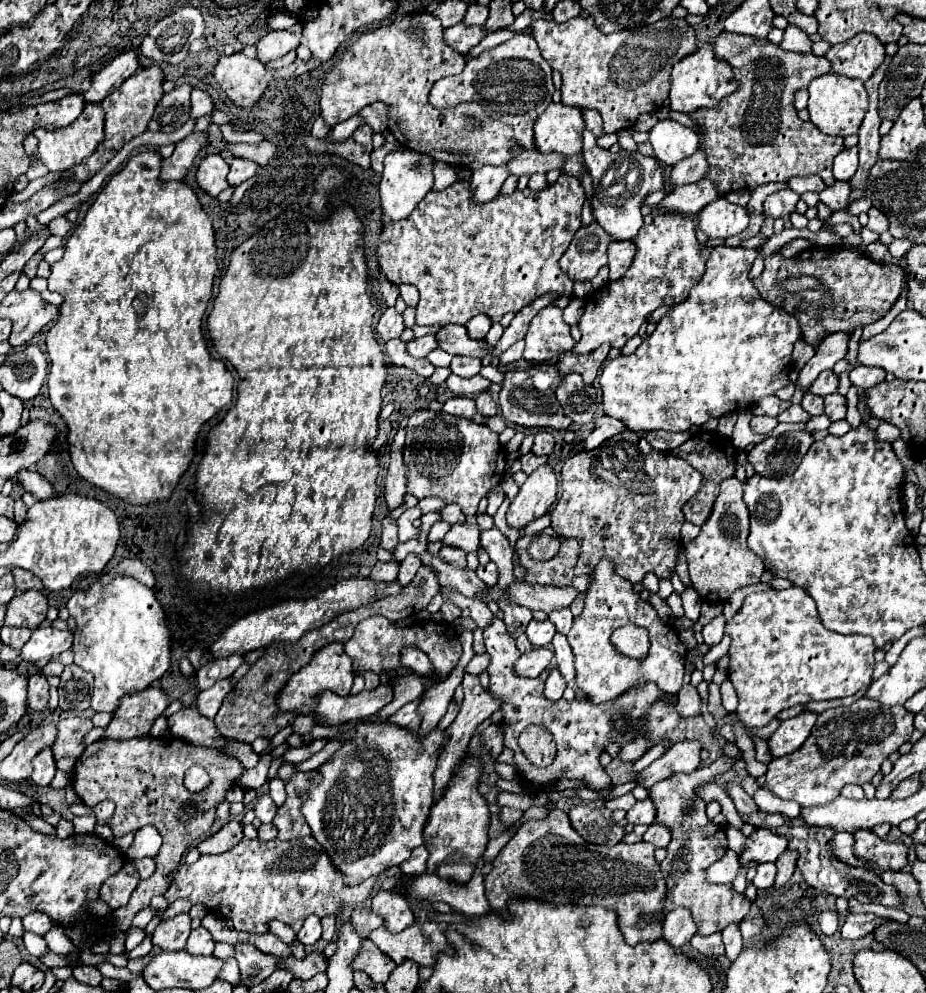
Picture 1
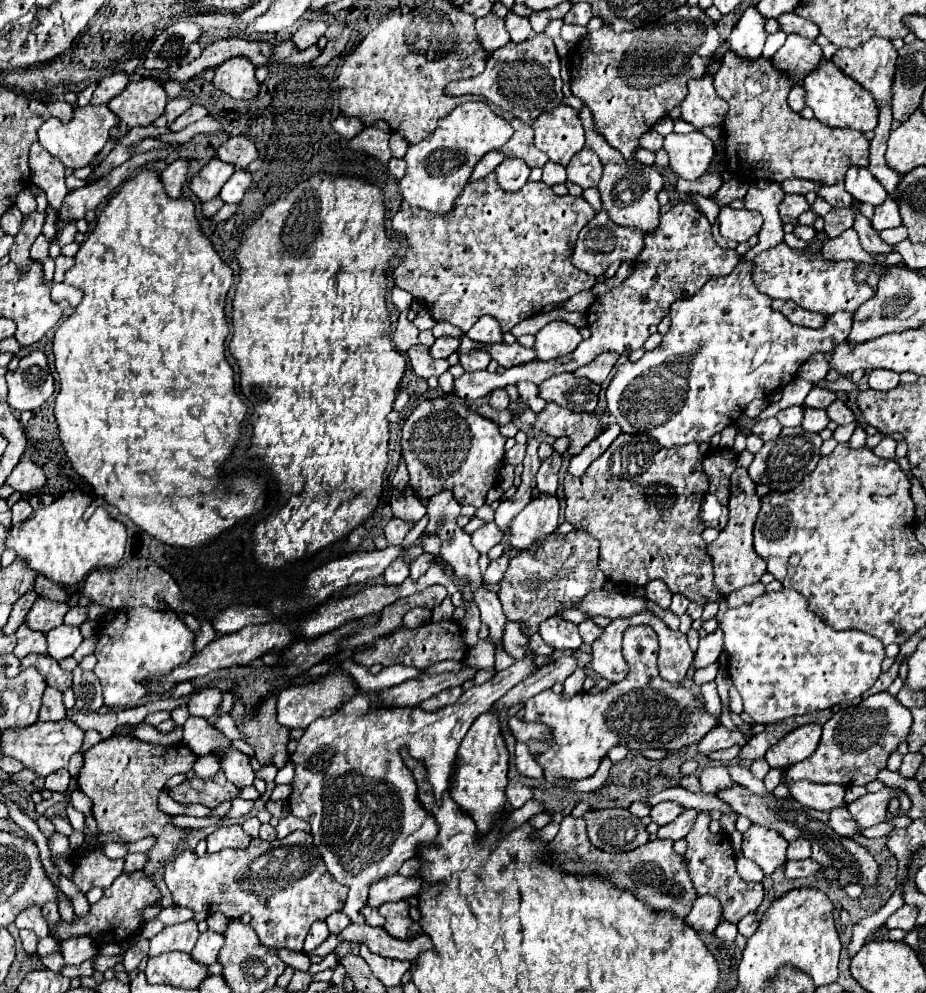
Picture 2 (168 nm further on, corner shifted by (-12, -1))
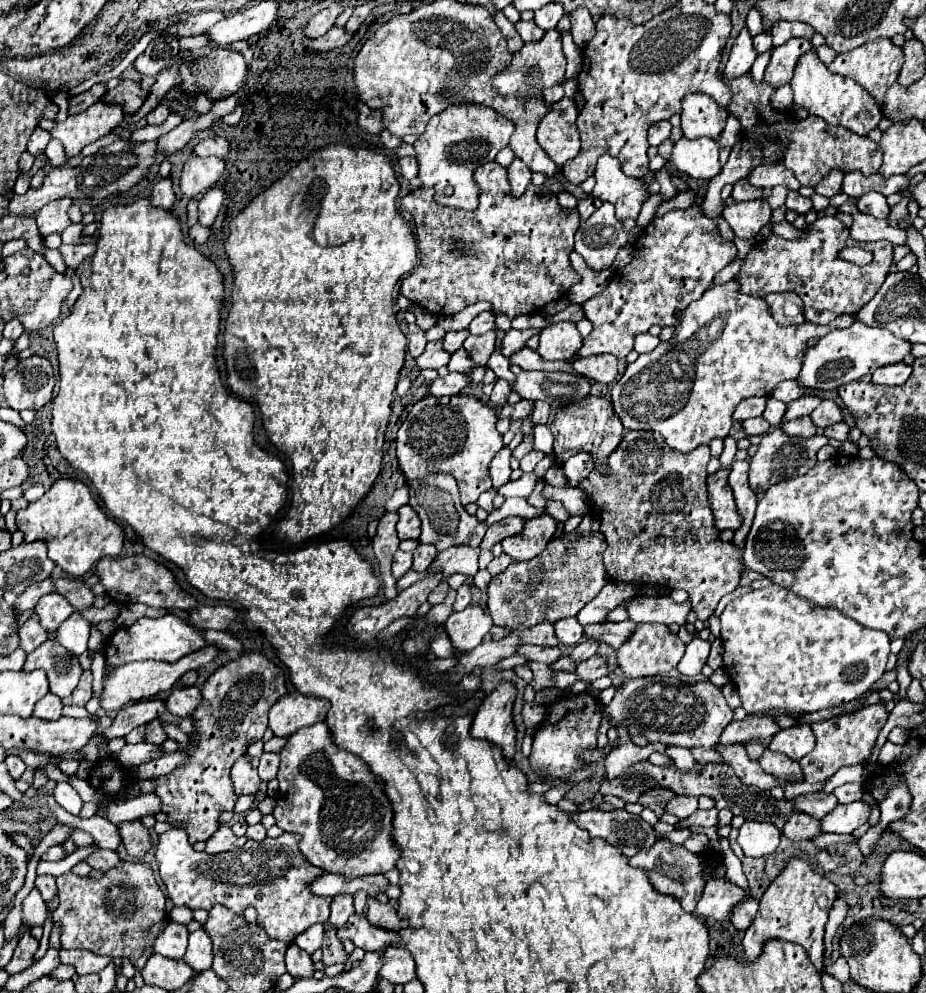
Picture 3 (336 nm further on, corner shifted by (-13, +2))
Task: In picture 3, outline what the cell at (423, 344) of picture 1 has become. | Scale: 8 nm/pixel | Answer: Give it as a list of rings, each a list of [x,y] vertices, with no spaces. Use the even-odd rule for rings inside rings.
[[[462,329],[462,331],[450,331],[450,333],[446,333],[446,337],[444,337],[444,349],[448,351],[448,353],[454,353],[454,351],[458,351],[460,347],[462,347],[462,343],[464,343],[464,339],[470,335],[470,331],[468,329]]]

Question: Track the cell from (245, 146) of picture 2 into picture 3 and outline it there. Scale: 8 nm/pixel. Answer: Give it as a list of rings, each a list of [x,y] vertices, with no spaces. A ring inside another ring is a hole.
[[[206,137],[198,141],[198,145],[194,145],[194,155],[200,155],[200,157],[214,155],[224,159],[228,155],[228,141],[224,137]]]

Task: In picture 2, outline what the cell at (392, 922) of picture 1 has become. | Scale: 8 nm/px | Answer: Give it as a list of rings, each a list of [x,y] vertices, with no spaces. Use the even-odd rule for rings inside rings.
[[[395,902],[395,904],[381,904],[379,908],[381,916],[387,920],[385,930],[395,938],[407,938],[409,928],[413,926],[413,920],[409,916],[409,902]]]

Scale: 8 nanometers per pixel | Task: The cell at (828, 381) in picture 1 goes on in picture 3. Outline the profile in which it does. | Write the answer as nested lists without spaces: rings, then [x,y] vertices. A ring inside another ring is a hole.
[[[802,395],[802,397],[794,399],[794,401],[790,401],[788,407],[786,407],[786,419],[784,421],[792,421],[792,419],[798,419],[798,417],[810,415],[818,407],[820,401],[822,399],[814,397],[814,395]]]

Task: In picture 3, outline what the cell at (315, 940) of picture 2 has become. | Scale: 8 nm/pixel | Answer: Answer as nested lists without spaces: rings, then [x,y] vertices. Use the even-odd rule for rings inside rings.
[[[318,923],[318,925],[312,925],[310,929],[306,929],[304,933],[300,933],[300,935],[294,939],[294,943],[296,943],[300,949],[304,949],[306,953],[312,955],[316,949],[320,949],[322,937],[324,937],[324,927]]]

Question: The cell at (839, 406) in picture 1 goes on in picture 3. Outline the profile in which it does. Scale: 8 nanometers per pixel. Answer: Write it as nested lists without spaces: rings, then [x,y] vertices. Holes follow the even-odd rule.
[[[824,399],[824,401],[814,409],[814,413],[810,413],[810,419],[812,419],[812,423],[814,423],[816,427],[826,429],[826,427],[842,421],[842,411],[838,409],[838,405],[836,405],[834,401]]]

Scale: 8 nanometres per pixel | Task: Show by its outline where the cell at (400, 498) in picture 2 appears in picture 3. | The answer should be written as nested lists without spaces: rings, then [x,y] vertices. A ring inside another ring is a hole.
[[[404,505],[404,507],[398,509],[398,513],[400,513],[400,521],[396,525],[398,527],[398,537],[400,539],[418,539],[422,529],[420,529],[420,519],[414,513],[414,509]]]

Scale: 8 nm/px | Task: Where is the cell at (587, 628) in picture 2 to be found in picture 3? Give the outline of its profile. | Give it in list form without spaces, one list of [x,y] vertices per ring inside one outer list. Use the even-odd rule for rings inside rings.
[[[626,619],[622,623],[598,623],[598,625],[588,625],[584,627],[586,637],[598,637],[600,641],[612,645],[614,649],[618,649],[618,645],[624,645],[624,641],[630,637],[630,633],[634,633],[636,623]]]

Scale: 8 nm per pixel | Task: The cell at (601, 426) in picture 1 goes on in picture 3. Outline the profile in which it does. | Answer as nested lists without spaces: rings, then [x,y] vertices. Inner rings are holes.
[[[576,453],[574,457],[570,457],[564,463],[562,469],[564,469],[564,477],[568,481],[568,487],[578,487],[580,481],[594,469],[592,455],[588,455],[588,453]]]

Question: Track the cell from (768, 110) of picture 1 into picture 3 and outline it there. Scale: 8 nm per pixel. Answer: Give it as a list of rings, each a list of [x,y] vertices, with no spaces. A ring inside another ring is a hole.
[[[750,73],[744,77],[732,79],[728,87],[734,93],[734,99],[728,109],[730,109],[730,115],[734,115],[740,121],[742,133],[754,141],[780,137],[780,141],[786,145],[782,163],[794,171],[800,185],[814,187],[818,181],[822,181],[830,173],[830,169],[860,171],[862,175],[878,173],[882,153],[880,153],[878,143],[870,141],[868,137],[860,137],[844,127],[832,127],[814,115],[808,115],[804,121],[798,121],[788,113],[780,113],[780,111],[776,113],[770,107],[770,97],[776,89],[764,81],[754,83]]]

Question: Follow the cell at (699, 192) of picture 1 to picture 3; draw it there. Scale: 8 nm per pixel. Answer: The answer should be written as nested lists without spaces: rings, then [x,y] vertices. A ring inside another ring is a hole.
[[[738,181],[734,183],[734,193],[732,193],[734,201],[750,201],[750,199],[764,199],[766,191],[764,189],[756,189],[752,187],[748,181]]]

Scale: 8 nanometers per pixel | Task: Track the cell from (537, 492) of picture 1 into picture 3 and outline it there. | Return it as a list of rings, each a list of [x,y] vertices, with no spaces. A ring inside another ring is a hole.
[[[542,515],[530,519],[518,537],[504,539],[502,547],[512,557],[512,561],[526,561],[544,551],[548,541],[554,537],[554,531],[556,519],[552,519],[550,515]]]

